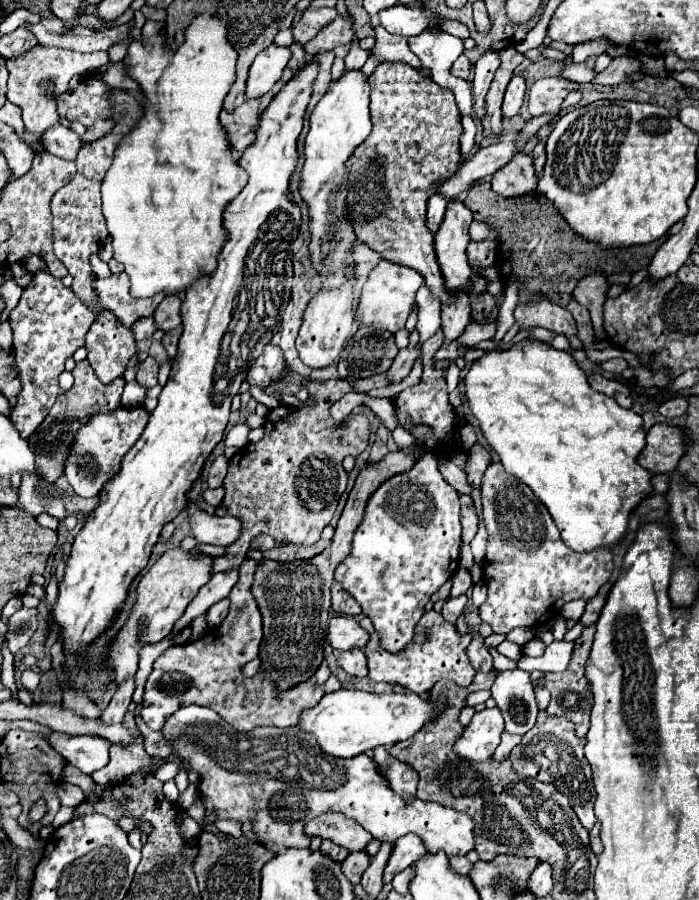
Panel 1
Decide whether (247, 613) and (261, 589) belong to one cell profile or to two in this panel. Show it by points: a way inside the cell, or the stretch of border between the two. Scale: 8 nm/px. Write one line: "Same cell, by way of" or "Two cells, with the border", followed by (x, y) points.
Two cells, with the border (257, 563), (251, 592), (260, 608), (263, 619), (264, 636), (260, 645), (259, 657)

